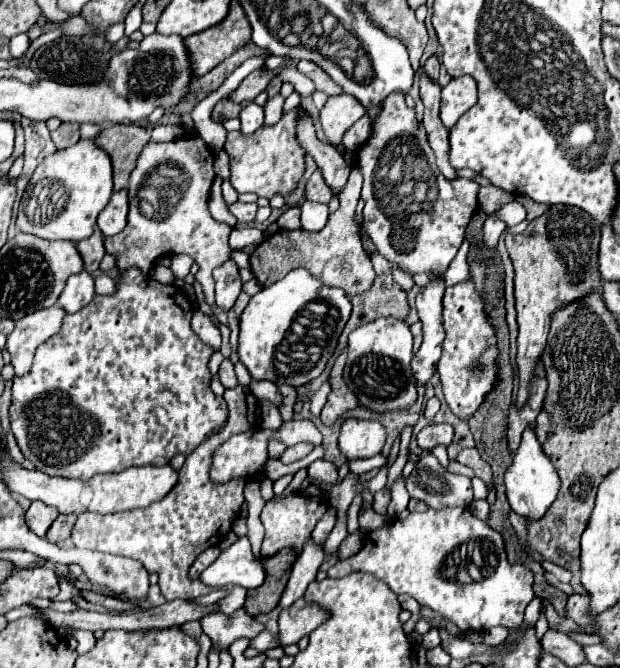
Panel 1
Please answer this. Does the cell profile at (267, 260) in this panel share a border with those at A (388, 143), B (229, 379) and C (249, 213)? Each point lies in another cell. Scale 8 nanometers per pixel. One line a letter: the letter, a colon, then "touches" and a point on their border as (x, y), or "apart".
A: touches (363, 178)
B: apart
C: apart

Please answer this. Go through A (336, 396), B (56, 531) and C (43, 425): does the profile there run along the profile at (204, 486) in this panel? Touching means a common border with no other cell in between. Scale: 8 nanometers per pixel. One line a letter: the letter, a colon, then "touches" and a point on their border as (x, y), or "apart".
A: apart
B: touches (72, 526)
C: touches (216, 430)

